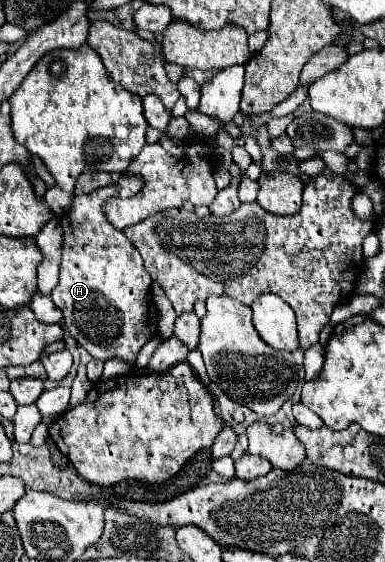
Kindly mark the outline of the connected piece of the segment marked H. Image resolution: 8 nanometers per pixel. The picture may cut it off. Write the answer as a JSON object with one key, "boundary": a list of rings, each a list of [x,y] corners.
{"boundary":[[[121,177],[117,183],[97,189],[97,193],[79,195],[75,197],[71,211],[61,217],[63,225],[63,261],[61,261],[61,277],[59,285],[51,293],[53,303],[63,311],[63,325],[71,333],[71,337],[85,347],[91,357],[107,361],[113,357],[123,359],[127,365],[135,365],[139,349],[147,343],[147,339],[155,333],[151,323],[151,277],[143,269],[143,261],[139,251],[133,247],[133,243],[125,237],[121,229],[115,229],[115,225],[109,223],[105,215],[105,203],[113,197],[131,197],[141,189],[141,183],[137,177]]]}

